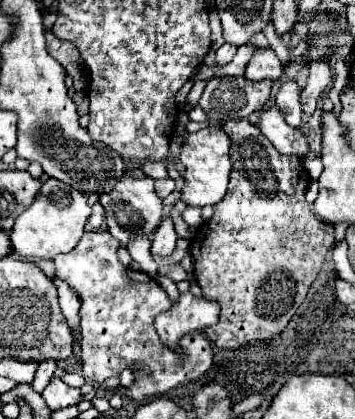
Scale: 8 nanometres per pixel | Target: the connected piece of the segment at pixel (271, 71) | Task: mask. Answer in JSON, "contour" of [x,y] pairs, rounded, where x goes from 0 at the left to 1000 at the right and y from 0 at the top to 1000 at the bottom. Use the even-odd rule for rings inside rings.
{"contour":[[[727,115],[704,138],[704,148],[693,153],[693,172],[687,172],[687,186],[710,196],[732,196],[744,186],[789,196],[794,181],[800,181],[800,162],[783,134],[761,115]]]}

